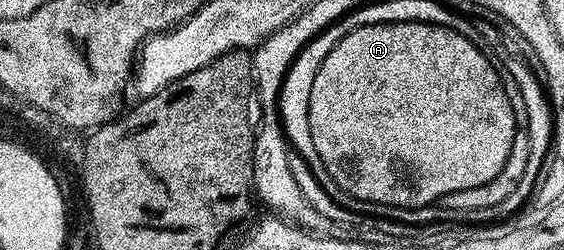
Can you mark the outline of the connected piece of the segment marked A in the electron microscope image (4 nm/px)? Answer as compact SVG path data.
M419 20L360 26L340 38L340 42L328 50L328 58L320 62L320 70L316 70L312 95L308 98L308 126L312 126L312 143L316 146L316 154L320 154L324 170L328 170L340 190L357 200L403 210L434 206L456 190L472 190L476 186L484 186L484 182L492 182L492 178L504 170L504 162L508 162L508 154L512 150L512 138L518 131L518 123L512 114L512 102L508 102L508 94L504 94L504 82L500 82L500 74L482 49L456 30Z

